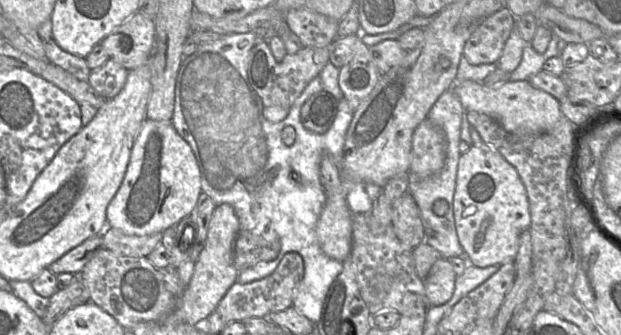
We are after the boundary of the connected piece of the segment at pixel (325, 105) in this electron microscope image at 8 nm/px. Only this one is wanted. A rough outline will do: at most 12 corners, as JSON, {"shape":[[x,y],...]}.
{"shape":[[321,90],[304,102],[300,120],[310,132],[332,129],[338,99]]}

